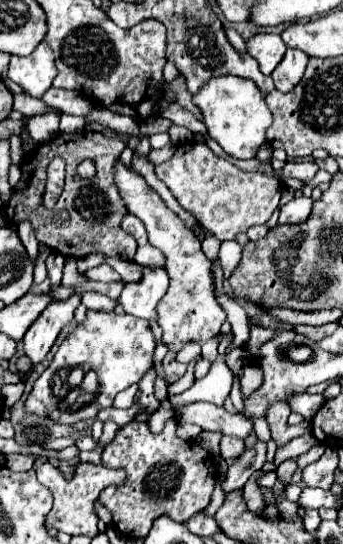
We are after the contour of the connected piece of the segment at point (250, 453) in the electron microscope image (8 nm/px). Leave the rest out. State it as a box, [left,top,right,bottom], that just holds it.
[224,440,266,492]

